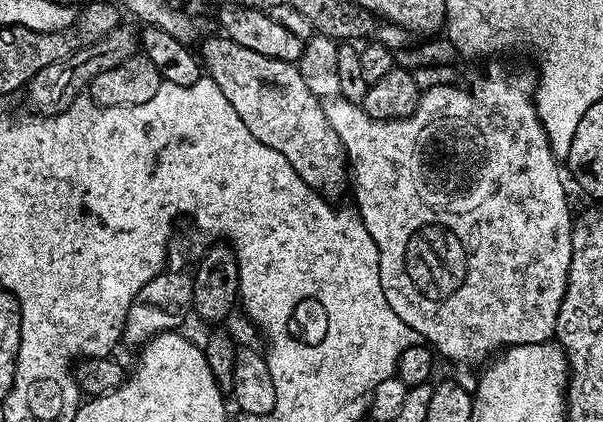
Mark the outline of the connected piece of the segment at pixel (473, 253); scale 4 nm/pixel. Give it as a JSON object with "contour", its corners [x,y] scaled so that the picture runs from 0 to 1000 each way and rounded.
{"contour":[[[818,161],[806,180],[794,182],[779,209],[763,209],[761,199],[753,194],[703,211],[688,261],[667,284],[624,284],[597,246],[564,232],[541,235],[537,251],[542,289],[549,289],[549,308],[562,318],[562,336],[572,358],[575,408],[582,436],[585,427],[585,464],[592,472],[590,509],[599,514],[609,555],[615,555],[629,592],[629,659],[648,735],[655,735],[655,744],[662,744],[662,754],[687,777],[693,799],[700,808],[706,806],[728,841],[765,863],[758,867],[784,867],[778,863],[796,865],[839,825],[919,803],[927,725],[944,675],[954,512],[944,505],[937,436],[924,400],[929,398],[927,382],[910,353],[910,329],[891,277],[891,256],[884,249],[886,182],[862,180],[837,161]]]}

